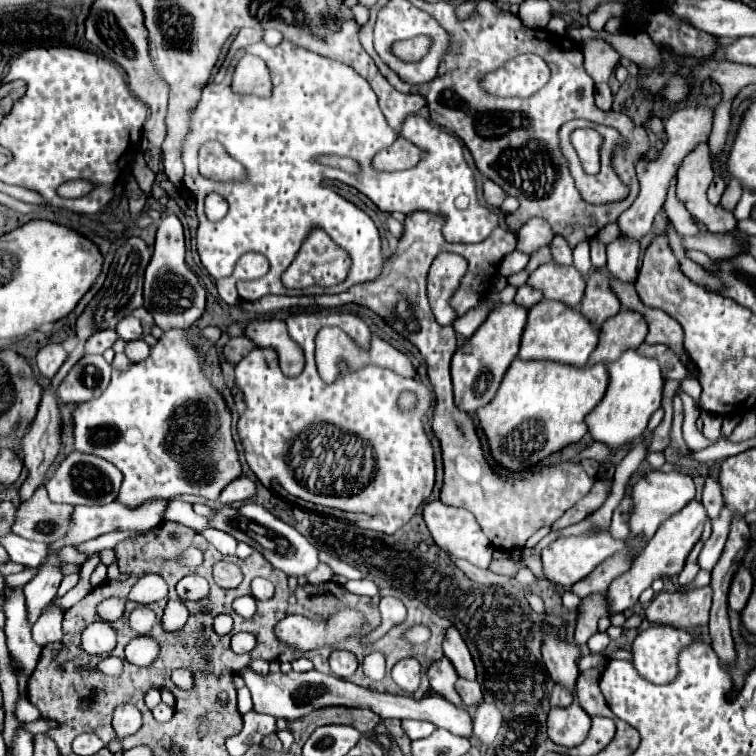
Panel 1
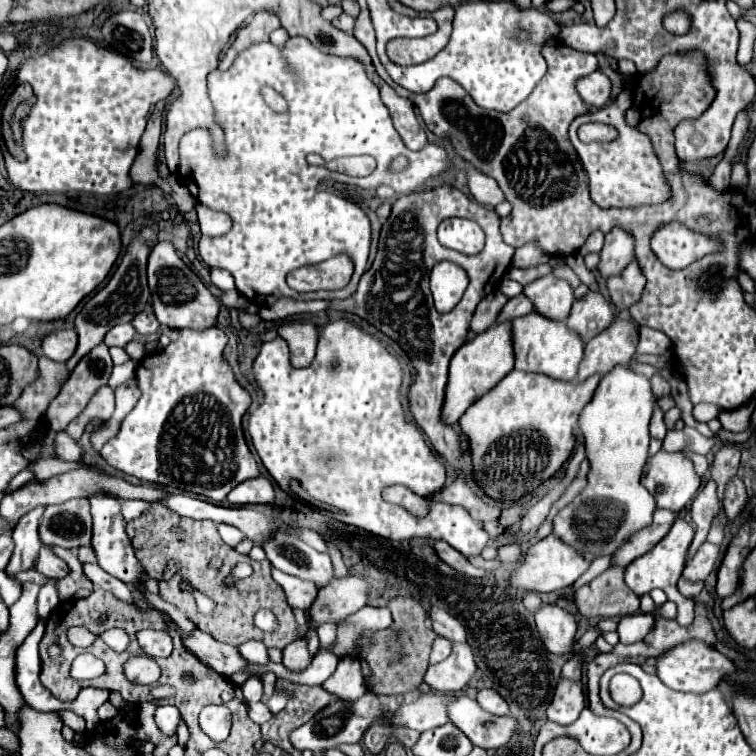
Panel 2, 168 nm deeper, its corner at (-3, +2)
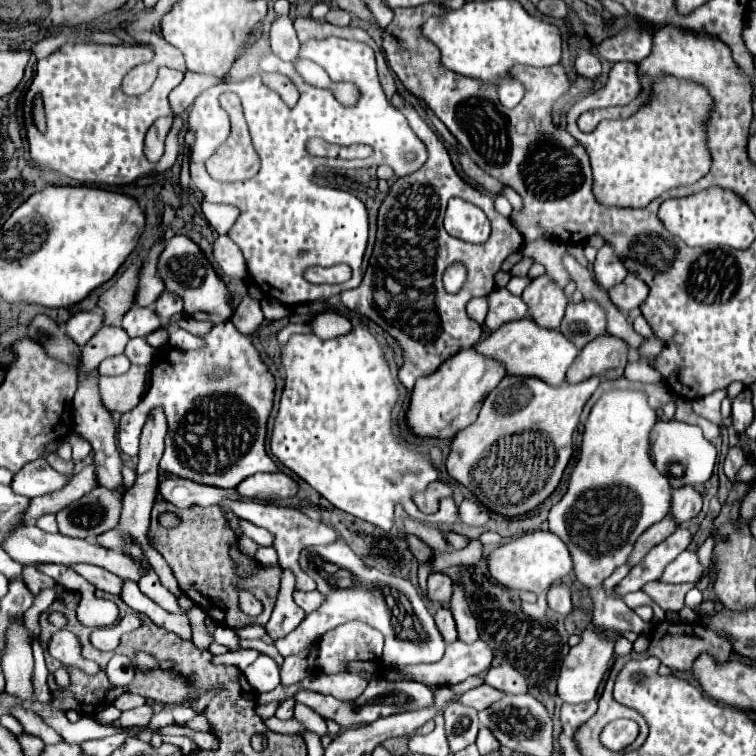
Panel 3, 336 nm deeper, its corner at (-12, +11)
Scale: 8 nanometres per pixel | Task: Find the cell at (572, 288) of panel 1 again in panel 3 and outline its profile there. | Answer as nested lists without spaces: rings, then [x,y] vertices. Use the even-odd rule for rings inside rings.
[[[548,274],[534,278],[528,288],[522,292],[524,300],[528,300],[530,316],[542,328],[558,328],[570,298],[564,288],[558,286]]]

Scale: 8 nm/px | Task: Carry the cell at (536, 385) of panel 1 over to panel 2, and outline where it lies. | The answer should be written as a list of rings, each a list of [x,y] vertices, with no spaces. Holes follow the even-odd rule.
[[[513,369],[495,389],[485,393],[475,405],[471,405],[463,417],[459,419],[461,433],[469,439],[469,451],[473,461],[473,475],[477,487],[495,501],[519,501],[531,495],[541,483],[551,479],[563,463],[569,459],[575,447],[575,435],[579,433],[579,413],[591,401],[599,375],[591,375],[589,379],[577,381],[557,381],[539,373],[525,373]]]

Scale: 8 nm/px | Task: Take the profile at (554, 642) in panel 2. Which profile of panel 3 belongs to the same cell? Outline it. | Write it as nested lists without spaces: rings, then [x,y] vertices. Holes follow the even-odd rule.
[[[552,584],[548,590],[548,606],[558,614],[570,614],[572,602],[570,602],[570,590],[566,584]]]

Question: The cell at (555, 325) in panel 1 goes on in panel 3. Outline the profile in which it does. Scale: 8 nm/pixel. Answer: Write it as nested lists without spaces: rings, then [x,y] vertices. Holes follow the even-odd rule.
[[[528,316],[500,326],[486,340],[478,342],[476,350],[482,350],[482,354],[500,360],[506,368],[506,374],[536,376],[542,378],[544,382],[550,382],[552,386],[560,386],[566,382],[566,370],[572,366],[574,358],[578,356],[578,348],[560,330],[540,328]]]

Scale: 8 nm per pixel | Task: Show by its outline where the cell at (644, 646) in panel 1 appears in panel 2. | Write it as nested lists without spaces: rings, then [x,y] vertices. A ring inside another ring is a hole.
[[[687,641],[683,645],[677,645],[675,649],[663,653],[657,659],[657,677],[669,685],[671,689],[677,691],[687,691],[687,693],[707,693],[711,689],[715,689],[723,679],[727,679],[729,673],[735,673],[737,667],[725,657],[721,655],[717,649],[707,647],[703,641]]]

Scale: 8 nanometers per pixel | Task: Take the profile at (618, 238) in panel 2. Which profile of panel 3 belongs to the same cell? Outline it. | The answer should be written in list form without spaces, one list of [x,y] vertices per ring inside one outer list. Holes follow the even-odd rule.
[[[604,244],[598,250],[596,262],[594,262],[594,276],[596,276],[598,284],[602,284],[606,290],[610,290],[620,280],[624,280],[626,274],[628,274],[628,270],[622,264],[622,260],[618,258],[616,250],[610,244]]]

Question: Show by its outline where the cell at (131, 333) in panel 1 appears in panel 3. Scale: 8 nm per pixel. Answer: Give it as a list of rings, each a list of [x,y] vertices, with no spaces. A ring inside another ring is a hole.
[[[164,290],[154,302],[154,312],[162,318],[162,322],[168,322],[174,314],[180,314],[180,300],[176,300],[176,296]]]

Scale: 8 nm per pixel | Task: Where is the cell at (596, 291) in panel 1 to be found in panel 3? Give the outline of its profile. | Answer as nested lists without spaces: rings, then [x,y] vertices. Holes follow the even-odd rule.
[[[582,300],[578,304],[570,302],[562,322],[560,330],[564,336],[568,336],[576,348],[584,348],[590,340],[606,332],[606,310],[596,300]]]

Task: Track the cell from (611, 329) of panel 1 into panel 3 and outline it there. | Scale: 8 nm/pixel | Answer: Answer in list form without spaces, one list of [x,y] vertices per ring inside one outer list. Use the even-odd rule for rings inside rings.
[[[602,334],[578,352],[572,368],[568,370],[566,382],[576,384],[588,380],[590,376],[618,380],[624,374],[626,362],[628,362],[626,340],[612,334]]]

